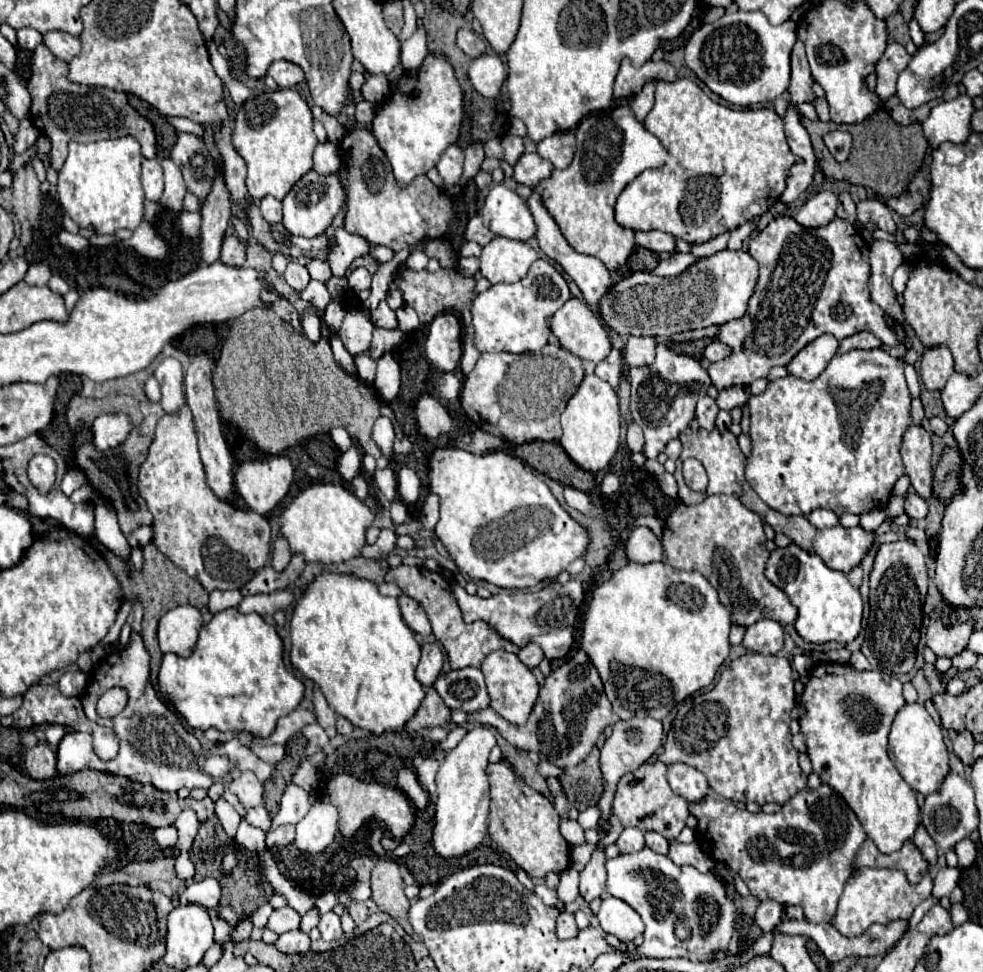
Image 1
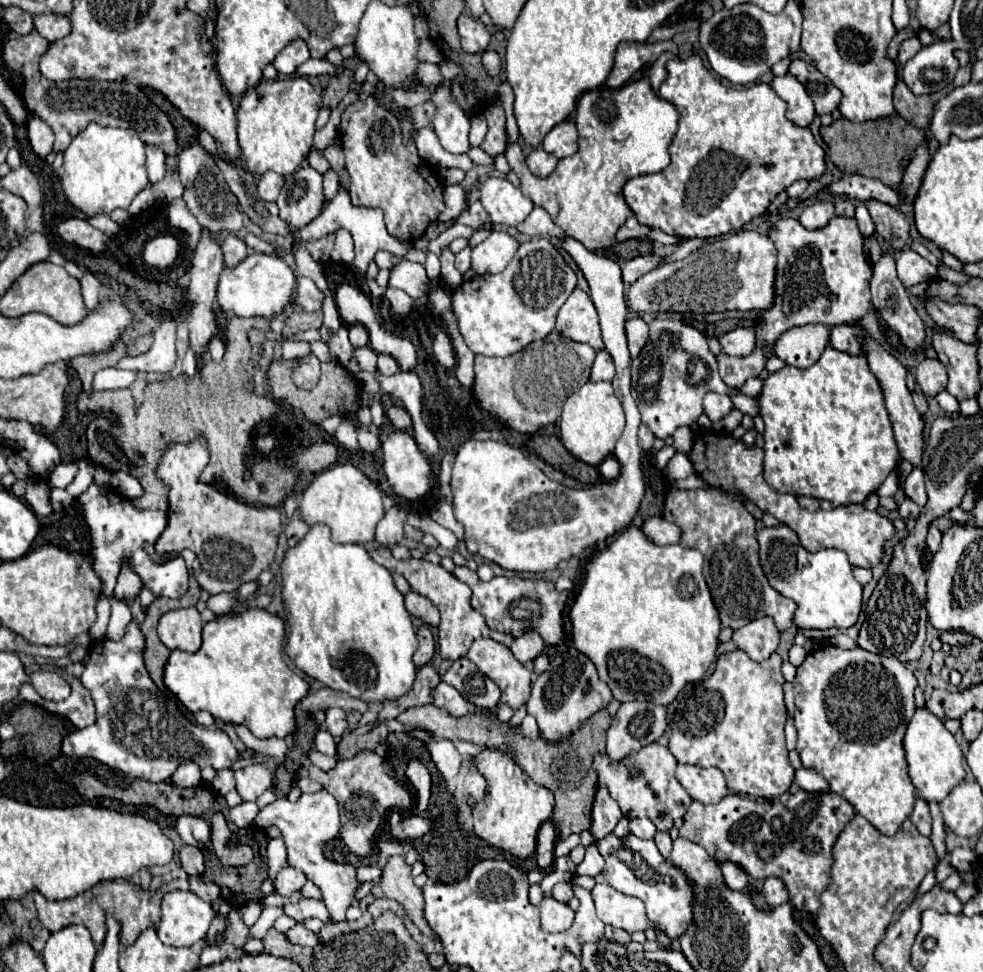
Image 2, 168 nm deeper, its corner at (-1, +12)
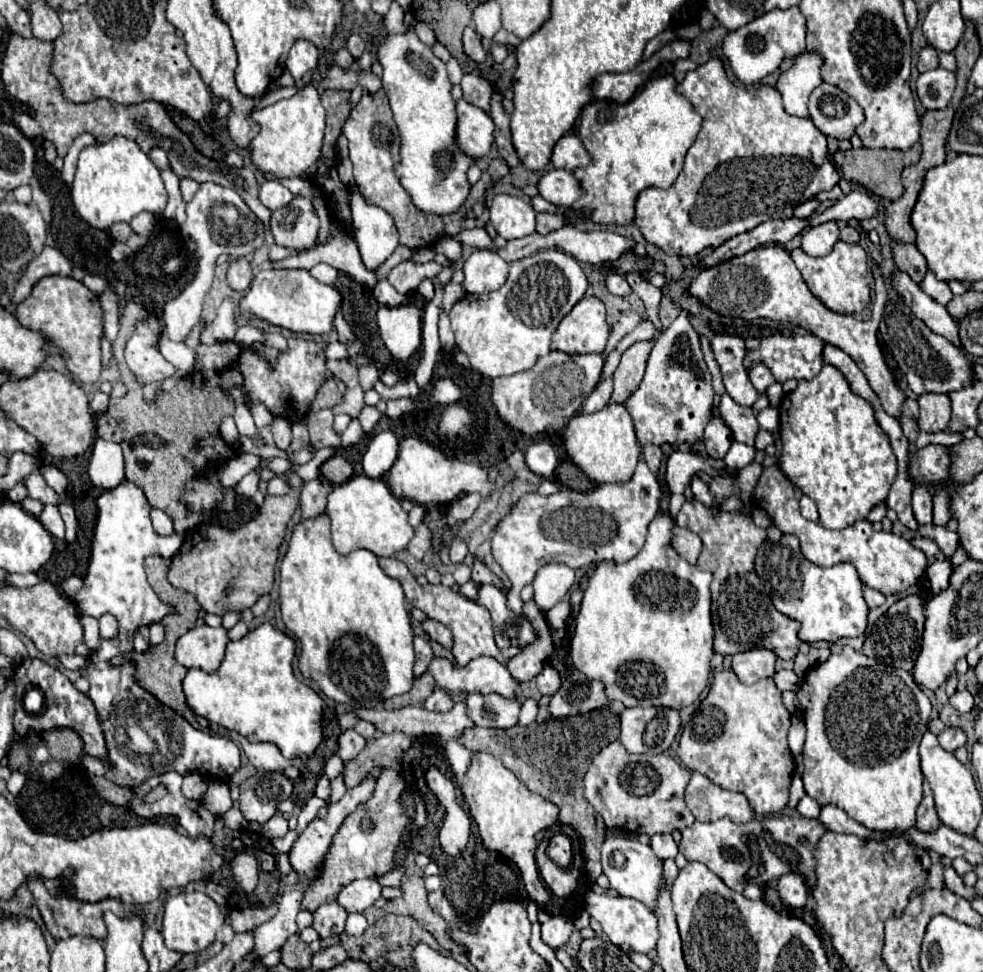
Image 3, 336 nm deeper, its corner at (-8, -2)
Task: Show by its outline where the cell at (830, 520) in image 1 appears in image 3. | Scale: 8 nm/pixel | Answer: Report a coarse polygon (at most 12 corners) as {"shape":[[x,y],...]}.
{"shape":[[801,498],[801,514],[813,522],[819,520],[815,502]]}

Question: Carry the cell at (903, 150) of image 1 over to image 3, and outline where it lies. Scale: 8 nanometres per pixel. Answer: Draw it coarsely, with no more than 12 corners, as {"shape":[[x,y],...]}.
{"shape":[[871,148],[835,152],[843,176],[885,200],[917,154]]}

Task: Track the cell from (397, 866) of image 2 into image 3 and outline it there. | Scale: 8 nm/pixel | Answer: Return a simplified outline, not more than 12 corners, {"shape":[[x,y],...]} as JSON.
{"shape":[[423,878],[401,882],[403,896],[389,900],[385,912],[409,914],[453,954],[467,948],[449,936],[447,922],[427,904]]}

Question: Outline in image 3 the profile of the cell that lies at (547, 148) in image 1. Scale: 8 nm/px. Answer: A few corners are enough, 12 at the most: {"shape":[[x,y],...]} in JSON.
{"shape":[[577,134],[553,148],[555,168],[575,170],[591,162]]}

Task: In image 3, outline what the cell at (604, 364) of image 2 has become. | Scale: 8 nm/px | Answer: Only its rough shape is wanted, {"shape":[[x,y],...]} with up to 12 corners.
{"shape":[[611,380],[597,384],[581,412],[593,414],[607,406],[613,390]]}

